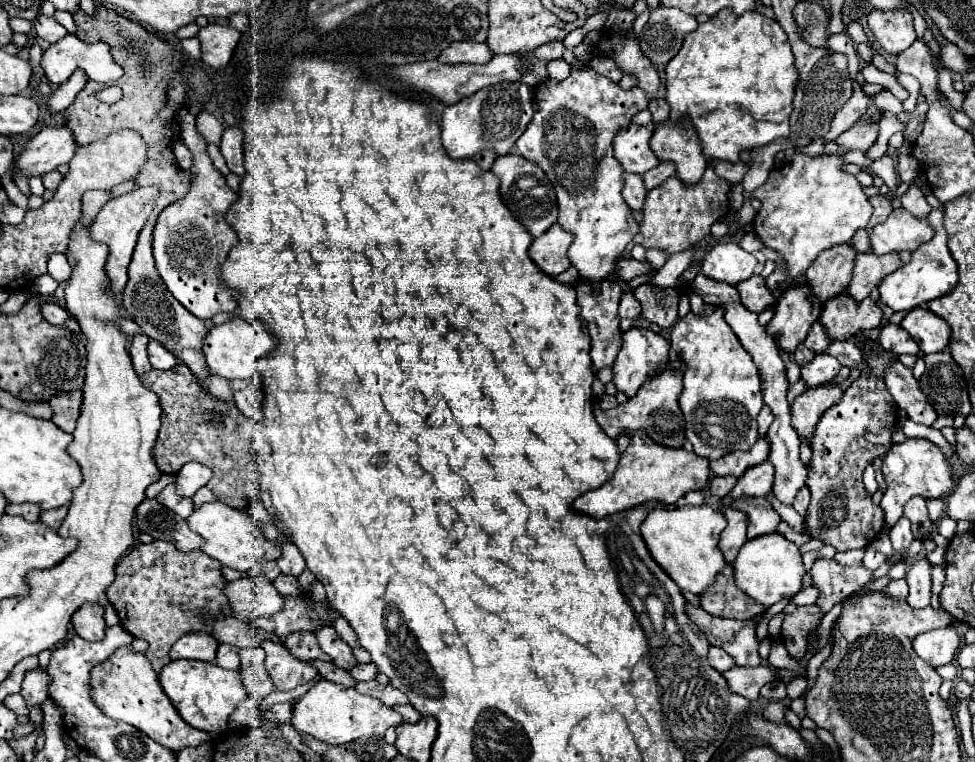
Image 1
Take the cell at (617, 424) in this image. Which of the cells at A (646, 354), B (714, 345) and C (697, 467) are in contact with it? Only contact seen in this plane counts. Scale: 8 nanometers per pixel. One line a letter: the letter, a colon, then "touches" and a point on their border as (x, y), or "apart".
A: touches (647, 380)
B: touches (678, 397)
C: touches (654, 441)

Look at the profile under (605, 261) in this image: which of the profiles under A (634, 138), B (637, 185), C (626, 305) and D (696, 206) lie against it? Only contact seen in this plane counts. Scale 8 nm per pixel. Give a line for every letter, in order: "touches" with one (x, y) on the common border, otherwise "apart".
A: touches (613, 148)
B: touches (622, 195)
C: apart
D: touches (636, 231)

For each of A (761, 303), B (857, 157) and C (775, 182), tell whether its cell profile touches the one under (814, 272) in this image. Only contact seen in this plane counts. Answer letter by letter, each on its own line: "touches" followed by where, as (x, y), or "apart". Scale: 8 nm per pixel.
A: apart
B: apart
C: touches (821, 252)

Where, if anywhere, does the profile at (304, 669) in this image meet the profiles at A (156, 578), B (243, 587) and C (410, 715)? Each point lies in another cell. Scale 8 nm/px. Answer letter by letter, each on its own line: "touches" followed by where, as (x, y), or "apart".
A: touches (271, 640)
B: apart
C: apart

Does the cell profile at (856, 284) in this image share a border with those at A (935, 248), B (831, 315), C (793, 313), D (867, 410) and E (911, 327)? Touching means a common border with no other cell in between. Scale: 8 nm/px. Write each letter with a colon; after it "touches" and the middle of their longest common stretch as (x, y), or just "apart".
A: touches (888, 274)
B: touches (854, 297)
C: apart
D: apart
E: apart

